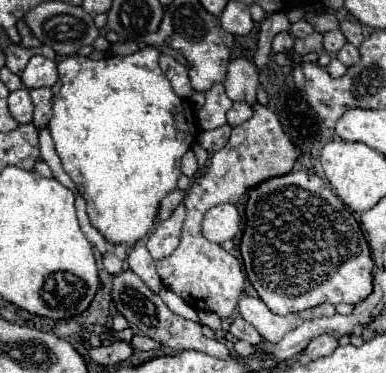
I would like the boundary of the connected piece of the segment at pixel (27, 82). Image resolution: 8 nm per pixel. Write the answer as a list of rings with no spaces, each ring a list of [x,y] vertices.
[[[35,54],[21,74],[23,86],[27,88],[43,88],[53,86],[57,82],[57,64],[45,56]]]

